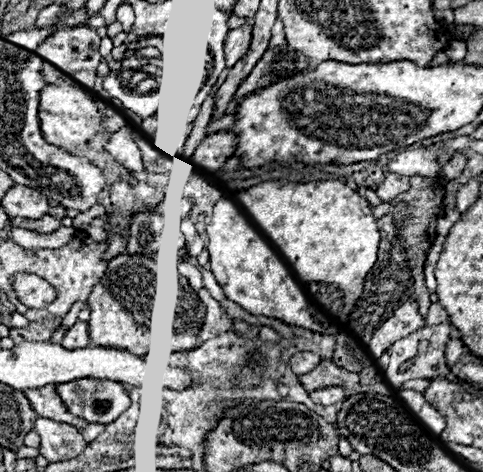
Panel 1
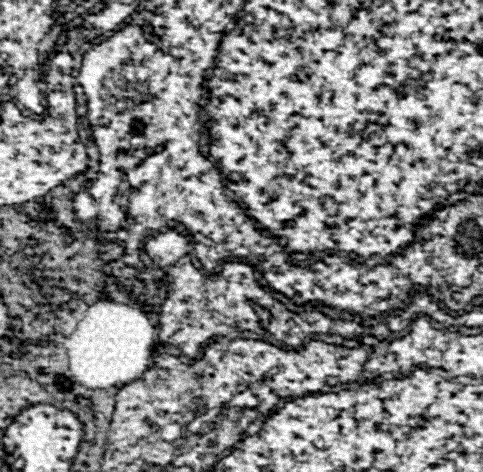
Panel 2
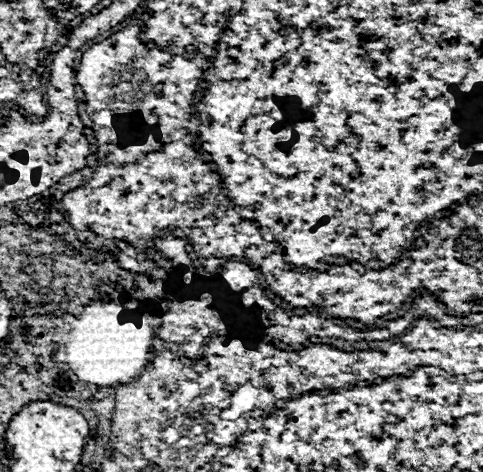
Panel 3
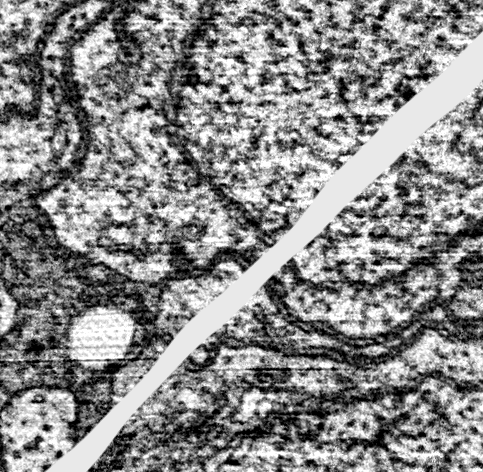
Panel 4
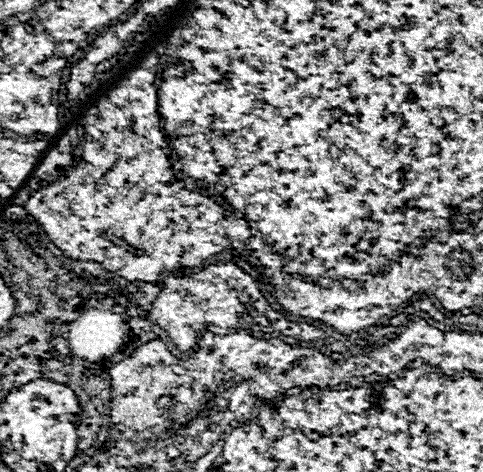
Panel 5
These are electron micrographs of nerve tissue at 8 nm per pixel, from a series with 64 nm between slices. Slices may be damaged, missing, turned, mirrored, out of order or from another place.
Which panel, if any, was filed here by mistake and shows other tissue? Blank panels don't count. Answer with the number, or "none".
1

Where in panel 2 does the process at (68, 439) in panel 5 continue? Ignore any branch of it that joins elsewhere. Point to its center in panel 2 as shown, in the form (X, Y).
(46, 440)

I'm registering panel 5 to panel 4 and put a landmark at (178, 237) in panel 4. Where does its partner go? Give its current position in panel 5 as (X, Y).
(172, 233)

